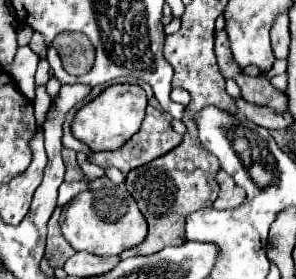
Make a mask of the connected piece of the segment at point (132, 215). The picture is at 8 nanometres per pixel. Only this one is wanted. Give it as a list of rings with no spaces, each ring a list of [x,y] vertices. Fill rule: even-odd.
[[[124,188],[84,190],[66,204],[60,218],[62,236],[70,242],[70,246],[78,252],[86,250],[96,256],[114,256],[122,254],[126,248],[138,246],[146,238],[146,228],[142,212]]]

